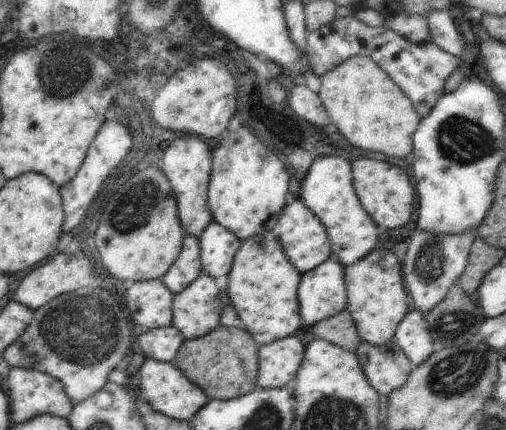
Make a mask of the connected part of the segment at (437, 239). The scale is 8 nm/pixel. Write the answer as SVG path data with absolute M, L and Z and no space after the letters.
M477 229L460 235L441 235L429 231L415 230L408 249L401 254L403 282L414 309L425 316L445 298L451 286L455 285L468 263L472 242Z

